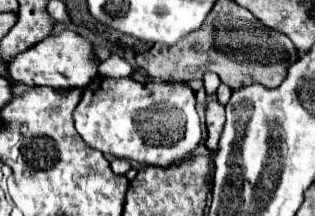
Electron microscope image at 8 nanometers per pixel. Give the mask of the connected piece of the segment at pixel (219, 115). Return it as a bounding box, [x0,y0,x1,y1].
[206,102,224,152]

